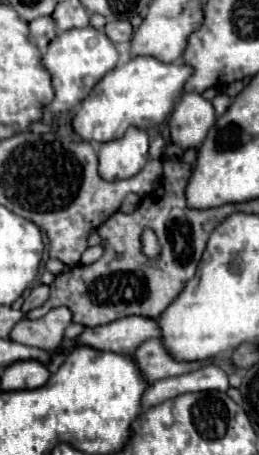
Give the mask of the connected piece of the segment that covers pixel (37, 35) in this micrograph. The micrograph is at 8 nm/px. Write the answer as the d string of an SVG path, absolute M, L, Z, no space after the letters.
M39 17L39 19L35 19L35 21L29 23L29 39L41 51L45 51L45 47L49 45L49 41L55 35L57 35L57 29L55 29L51 17Z

